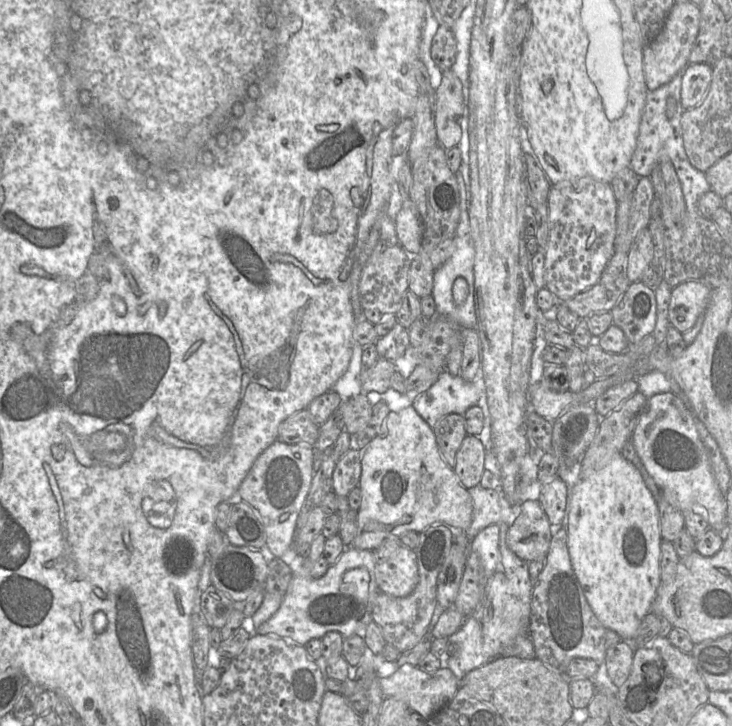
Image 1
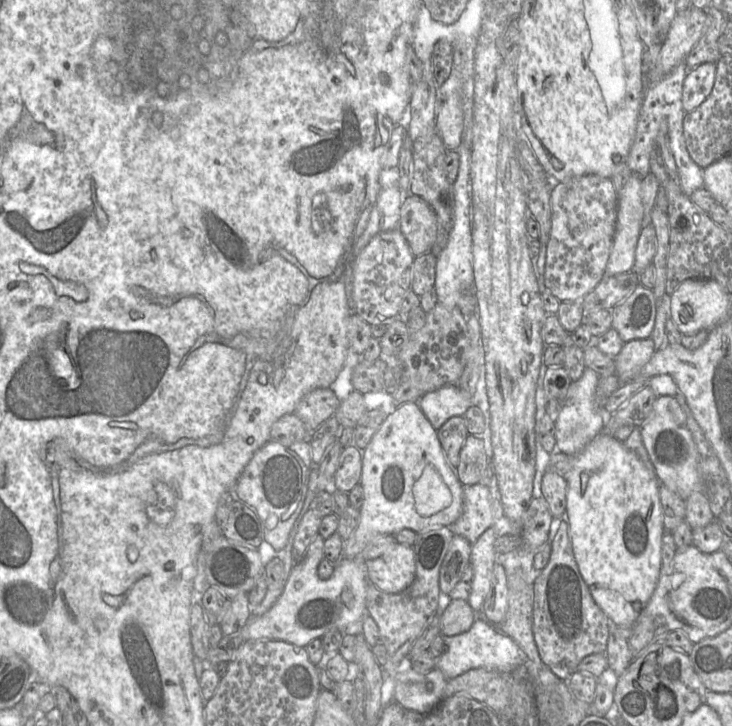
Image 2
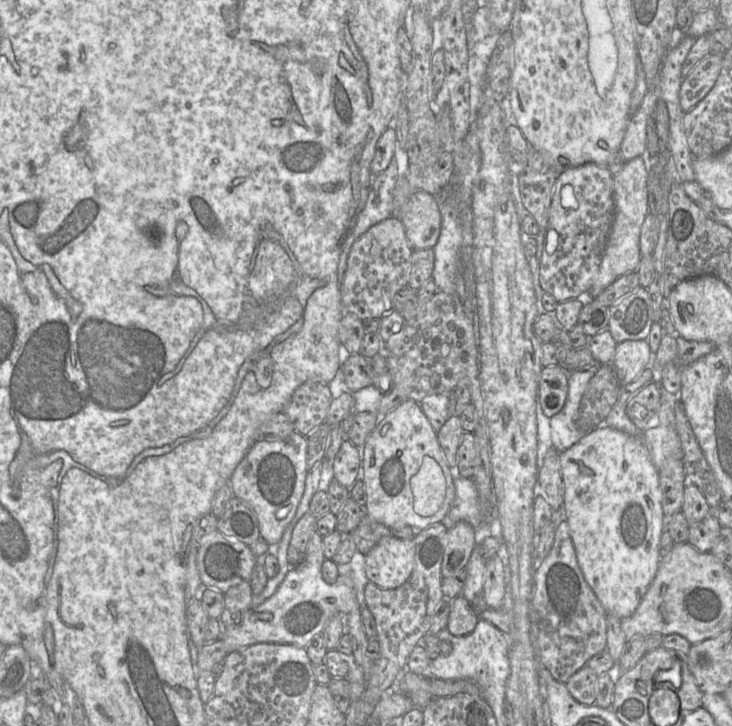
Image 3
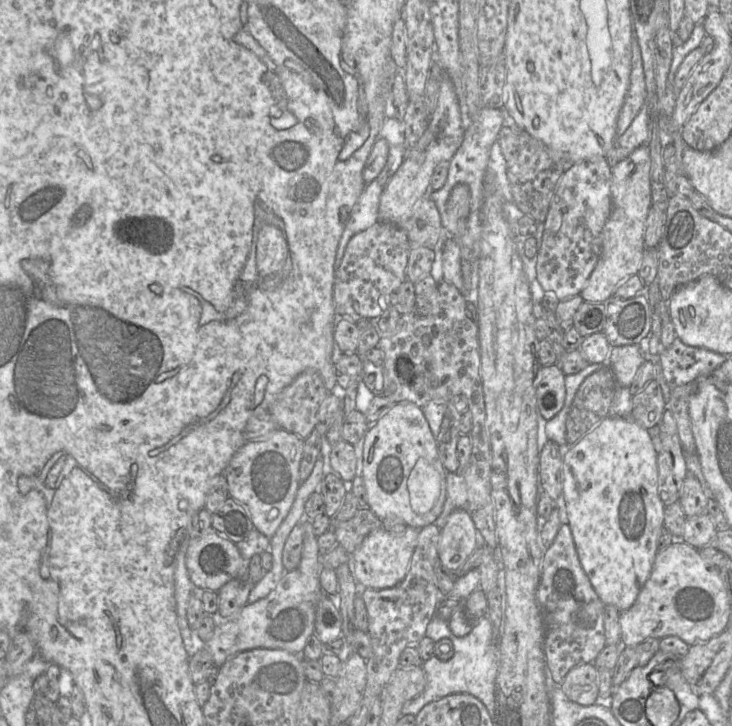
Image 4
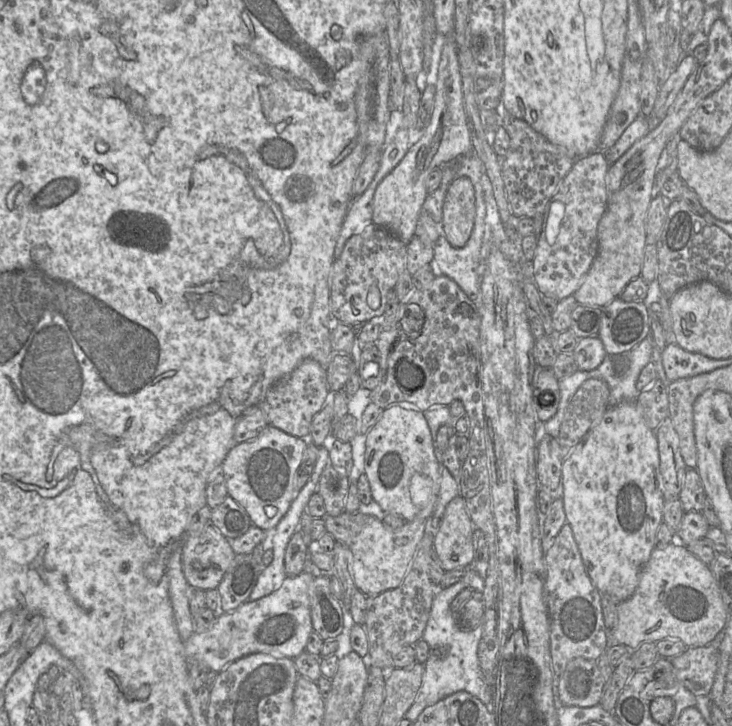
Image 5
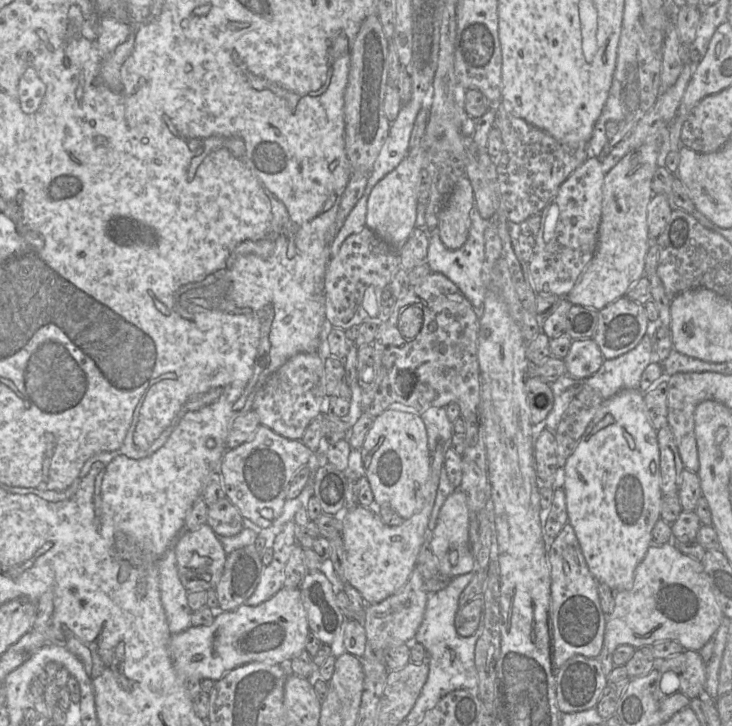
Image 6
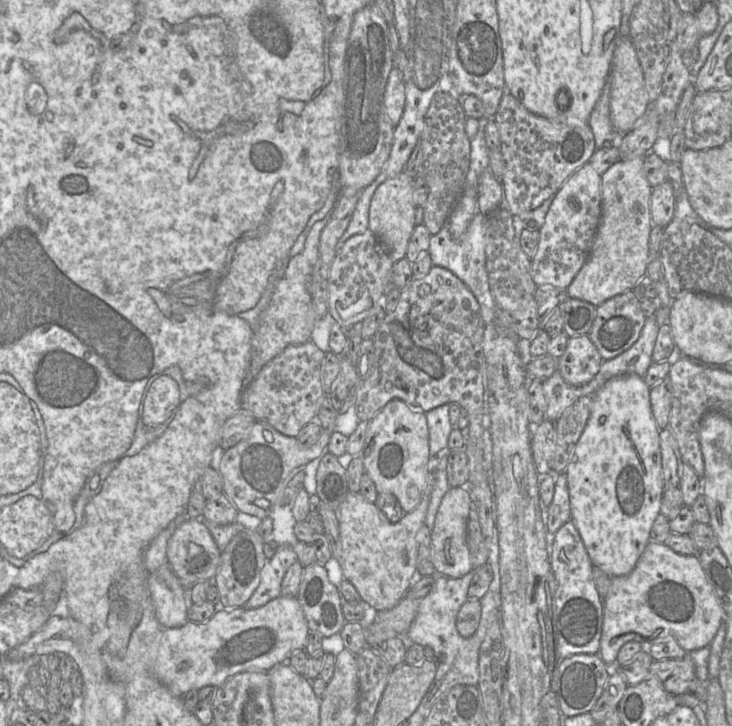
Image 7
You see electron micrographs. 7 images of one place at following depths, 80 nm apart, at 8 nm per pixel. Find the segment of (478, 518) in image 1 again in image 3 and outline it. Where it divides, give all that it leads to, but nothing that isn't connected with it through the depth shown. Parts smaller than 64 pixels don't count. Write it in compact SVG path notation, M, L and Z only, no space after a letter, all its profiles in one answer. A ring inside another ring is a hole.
M453 476L455 486L454 501L441 523L450 529L459 521L466 521L475 529L482 528L484 516L480 509L480 498L472 478Z

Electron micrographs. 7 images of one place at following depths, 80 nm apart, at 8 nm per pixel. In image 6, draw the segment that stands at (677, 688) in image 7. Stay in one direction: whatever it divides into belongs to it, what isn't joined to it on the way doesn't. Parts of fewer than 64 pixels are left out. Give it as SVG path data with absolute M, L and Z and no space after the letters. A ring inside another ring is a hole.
M683 650L681 653L658 660L655 668L663 675L666 672L677 674L679 690L688 698L696 698L705 690L707 664L698 651Z

